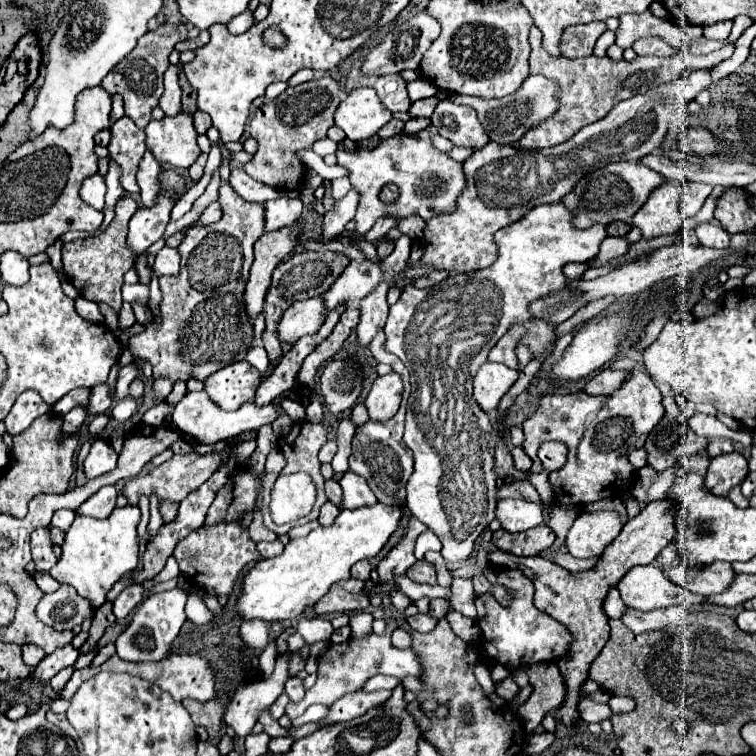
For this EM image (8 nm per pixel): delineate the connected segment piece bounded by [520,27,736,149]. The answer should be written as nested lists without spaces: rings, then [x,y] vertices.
[[[538,27],[530,29],[530,47],[532,47],[530,73],[532,75],[542,73],[560,83],[560,111],[554,115],[554,119],[544,123],[544,127],[534,127],[532,131],[528,131],[528,135],[524,135],[524,139],[520,139],[522,149],[546,149],[546,147],[560,145],[560,143],[568,141],[572,135],[576,135],[584,125],[590,125],[590,123],[602,119],[604,115],[608,115],[608,111],[614,105],[618,105],[620,101],[624,101],[636,93],[650,91],[652,87],[674,81],[678,77],[690,75],[698,69],[718,65],[720,61],[728,59],[736,49],[734,43],[728,43],[722,49],[708,53],[708,55],[674,53],[670,57],[636,57],[632,63],[610,61],[608,57],[600,59],[594,55],[578,57],[578,59],[566,59],[566,57],[556,59],[542,49],[542,33]]]

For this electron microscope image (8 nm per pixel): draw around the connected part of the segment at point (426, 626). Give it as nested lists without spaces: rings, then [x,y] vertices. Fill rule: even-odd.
[[[418,613],[418,615],[414,615],[414,617],[408,617],[406,621],[408,621],[410,629],[420,631],[420,633],[428,633],[428,631],[432,631],[434,625],[438,623],[434,617],[430,617],[430,615],[422,615],[422,613]]]

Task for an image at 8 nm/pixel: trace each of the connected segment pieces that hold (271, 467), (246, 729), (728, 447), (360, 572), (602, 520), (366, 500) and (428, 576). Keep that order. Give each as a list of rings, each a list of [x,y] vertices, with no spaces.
[[[276,447],[276,449],[272,449],[270,453],[268,453],[268,459],[266,459],[266,471],[268,473],[280,473],[282,471],[282,467],[284,467],[284,455],[280,453],[280,449]]]
[[[288,653],[279,655],[272,677],[260,679],[260,683],[248,683],[248,687],[236,689],[224,713],[226,725],[230,725],[236,731],[236,735],[246,737],[256,725],[262,711],[276,701],[280,691],[284,691],[284,683],[289,677],[288,664]]]
[[[712,439],[706,451],[708,451],[708,457],[714,459],[714,457],[718,457],[718,455],[722,455],[722,453],[734,451],[734,445],[732,445],[732,441],[728,441],[728,439]]]
[[[360,561],[360,563],[354,563],[352,565],[352,571],[350,573],[352,573],[352,577],[366,581],[366,579],[370,579],[370,571],[372,571],[370,563],[368,561]]]
[[[618,511],[580,513],[566,537],[568,553],[578,559],[602,555],[602,551],[618,537],[622,527],[624,521]]]
[[[350,471],[344,473],[344,477],[340,479],[340,485],[344,489],[344,501],[342,501],[344,509],[370,507],[370,505],[378,503],[378,499],[370,491],[370,487],[364,483],[364,479],[360,479],[358,475],[352,475]]]
[[[416,561],[406,575],[414,581],[414,583],[428,583],[428,585],[436,585],[436,571],[434,565],[428,561]]]

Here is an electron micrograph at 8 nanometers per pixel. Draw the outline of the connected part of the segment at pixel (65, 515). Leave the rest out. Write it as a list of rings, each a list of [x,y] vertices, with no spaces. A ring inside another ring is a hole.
[[[60,509],[60,511],[56,511],[56,515],[52,517],[52,523],[50,523],[50,525],[58,527],[58,529],[62,529],[62,531],[66,533],[66,531],[70,529],[74,517],[76,517],[74,511],[70,511],[70,509]]]

